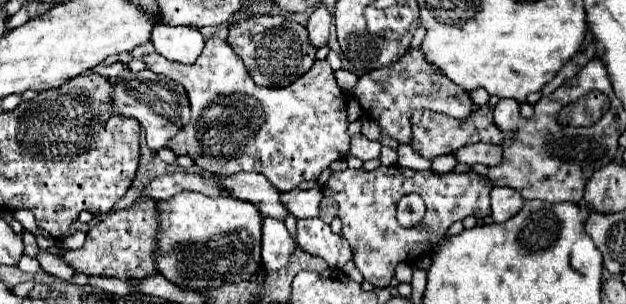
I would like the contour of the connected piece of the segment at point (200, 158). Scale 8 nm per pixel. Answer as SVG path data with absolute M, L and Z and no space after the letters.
M208 38L200 58L194 64L180 64L162 58L152 52L142 58L152 72L164 74L174 82L180 82L190 98L192 118L182 132L172 138L170 150L176 154L188 154L194 164L204 172L218 176L234 176L238 172L264 174L278 190L294 190L302 180L318 180L318 176L338 158L346 158L350 152L348 120L346 120L346 96L336 84L334 70L328 60L316 60L314 66L296 82L286 88L262 88L248 76L240 56L234 54L230 44L220 38Z

